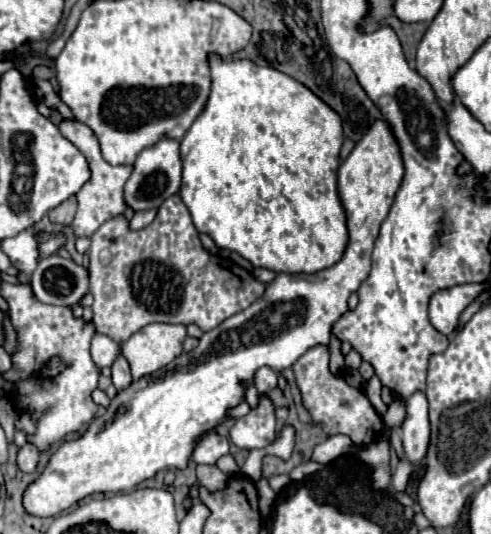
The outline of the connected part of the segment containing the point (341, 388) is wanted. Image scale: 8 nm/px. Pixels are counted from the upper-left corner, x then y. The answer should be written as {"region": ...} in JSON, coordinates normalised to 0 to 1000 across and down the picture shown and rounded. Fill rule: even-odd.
{"region":[[[642,648],[625,655],[597,682],[601,715],[613,734],[621,768],[633,775],[633,787],[650,794],[670,816],[707,813],[727,835],[756,831],[780,805],[780,787],[756,760],[739,730],[727,730],[703,715],[699,704],[682,704],[670,693],[670,648]]]}

